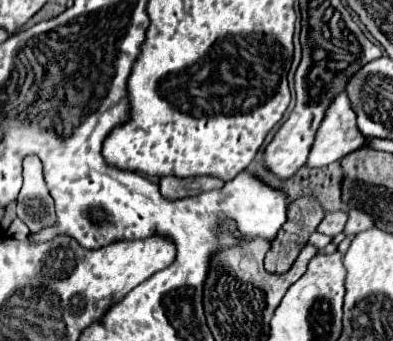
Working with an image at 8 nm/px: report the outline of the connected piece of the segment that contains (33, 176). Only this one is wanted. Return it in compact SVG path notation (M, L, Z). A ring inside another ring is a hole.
M30 154L24 160L24 186L18 194L18 216L26 218L30 232L40 232L42 228L56 224L56 212L54 212L54 200L46 188L46 182L42 178L42 162ZM36 214L36 220L30 216Z

